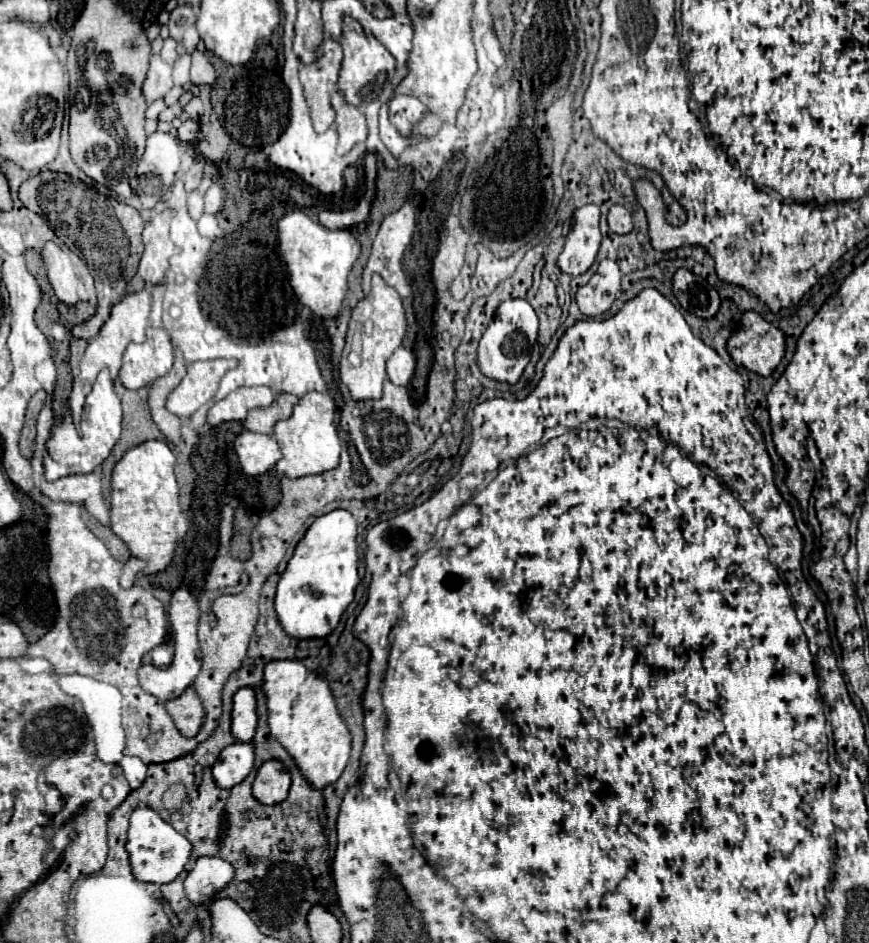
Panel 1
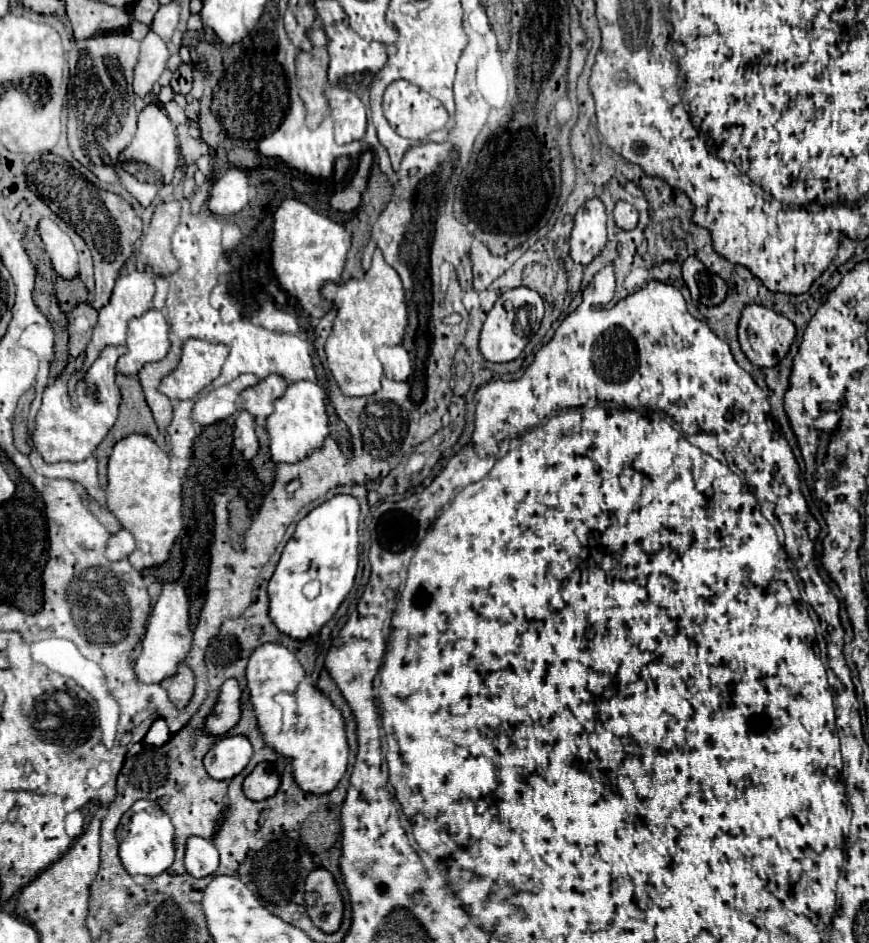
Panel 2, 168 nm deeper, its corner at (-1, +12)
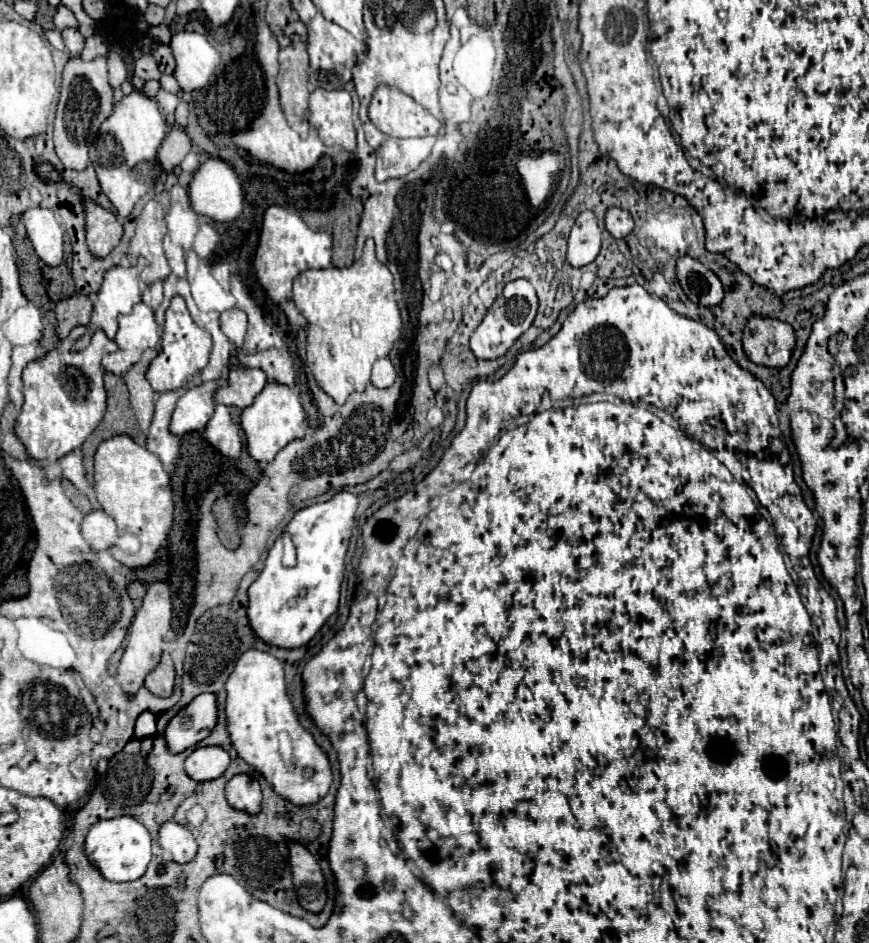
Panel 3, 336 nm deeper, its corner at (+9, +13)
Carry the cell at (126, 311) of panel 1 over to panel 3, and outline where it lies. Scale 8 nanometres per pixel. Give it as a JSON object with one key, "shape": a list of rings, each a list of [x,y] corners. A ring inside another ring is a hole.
{"shape":[[[113,266],[105,272],[103,286],[97,294],[91,316],[91,330],[101,328],[109,338],[115,338],[117,316],[141,302],[141,288],[137,278],[139,270],[135,266]]]}

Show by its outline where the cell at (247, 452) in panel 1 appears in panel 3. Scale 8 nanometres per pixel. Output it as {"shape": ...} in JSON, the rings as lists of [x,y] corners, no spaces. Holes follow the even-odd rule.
{"shape":[[[225,404],[215,406],[215,412],[207,422],[203,438],[227,458],[237,458],[241,454],[243,444],[239,436],[239,426],[231,420]]]}

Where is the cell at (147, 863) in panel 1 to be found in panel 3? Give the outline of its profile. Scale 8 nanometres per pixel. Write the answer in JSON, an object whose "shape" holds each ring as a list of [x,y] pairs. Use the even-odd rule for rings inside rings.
{"shape":[[[121,816],[113,820],[101,820],[93,824],[83,842],[87,860],[111,882],[129,882],[145,874],[151,862],[151,836],[143,824],[131,816]]]}

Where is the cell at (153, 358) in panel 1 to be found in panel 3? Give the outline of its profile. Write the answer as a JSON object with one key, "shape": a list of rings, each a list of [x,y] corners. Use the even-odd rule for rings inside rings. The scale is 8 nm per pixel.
{"shape":[[[139,302],[131,314],[119,316],[119,330],[115,336],[119,350],[103,358],[103,368],[113,374],[125,374],[147,348],[155,348],[159,342],[159,330],[153,310]]]}

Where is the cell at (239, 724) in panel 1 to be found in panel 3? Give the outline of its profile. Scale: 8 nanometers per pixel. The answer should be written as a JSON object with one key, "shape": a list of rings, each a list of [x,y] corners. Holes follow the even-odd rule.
{"shape":[[[199,694],[191,704],[179,710],[167,724],[163,736],[169,752],[179,754],[205,740],[217,722],[215,694]]]}

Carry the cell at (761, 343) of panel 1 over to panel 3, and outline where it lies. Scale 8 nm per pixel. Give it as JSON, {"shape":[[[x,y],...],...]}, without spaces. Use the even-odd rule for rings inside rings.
{"shape":[[[753,316],[743,330],[743,348],[751,362],[769,368],[785,368],[795,348],[793,326],[781,320]]]}

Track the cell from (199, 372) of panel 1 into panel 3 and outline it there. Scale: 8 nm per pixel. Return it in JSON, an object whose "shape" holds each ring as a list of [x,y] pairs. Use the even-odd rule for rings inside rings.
{"shape":[[[181,296],[171,298],[171,306],[165,310],[165,328],[161,334],[161,352],[151,362],[147,370],[147,380],[155,392],[169,392],[177,390],[183,384],[187,384],[205,364],[209,362],[211,352],[211,336],[203,328],[199,328],[185,306],[185,300]]]}

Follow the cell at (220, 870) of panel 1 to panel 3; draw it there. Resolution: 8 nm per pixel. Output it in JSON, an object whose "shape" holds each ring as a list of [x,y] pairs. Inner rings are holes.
{"shape":[[[173,820],[161,824],[161,828],[159,828],[159,846],[165,852],[169,852],[171,860],[175,860],[179,864],[189,862],[197,852],[197,844],[195,844],[193,834],[185,826],[181,826]]]}

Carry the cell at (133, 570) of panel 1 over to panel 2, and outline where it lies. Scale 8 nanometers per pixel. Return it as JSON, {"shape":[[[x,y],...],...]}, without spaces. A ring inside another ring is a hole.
{"shape":[[[121,529],[119,533],[111,535],[107,545],[107,559],[109,561],[123,561],[135,551],[135,539],[127,529]]]}

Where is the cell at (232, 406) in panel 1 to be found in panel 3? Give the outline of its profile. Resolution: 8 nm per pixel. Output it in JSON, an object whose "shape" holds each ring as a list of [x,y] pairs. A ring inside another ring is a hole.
{"shape":[[[213,380],[189,388],[179,400],[171,416],[169,432],[183,436],[187,432],[203,432],[213,414],[213,392],[223,386],[225,380]]]}

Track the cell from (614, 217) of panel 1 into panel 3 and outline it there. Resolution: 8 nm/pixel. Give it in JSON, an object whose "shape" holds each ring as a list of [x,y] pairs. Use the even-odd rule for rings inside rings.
{"shape":[[[609,208],[605,216],[605,228],[613,238],[625,238],[633,230],[633,218],[621,208]]]}

